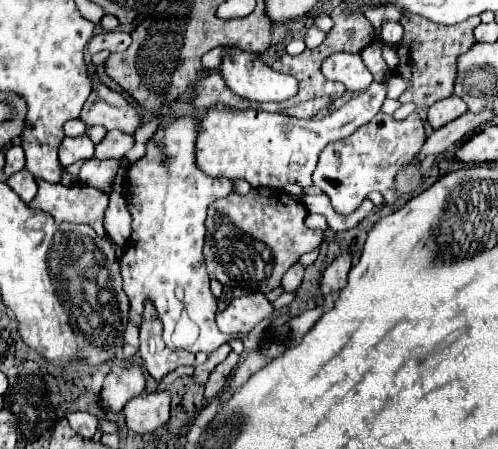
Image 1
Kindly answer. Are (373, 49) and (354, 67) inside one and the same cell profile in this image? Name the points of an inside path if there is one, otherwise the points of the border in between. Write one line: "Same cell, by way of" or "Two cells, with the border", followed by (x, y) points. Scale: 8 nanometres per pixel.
Two cells, with the border (360, 52), (362, 60), (364, 61), (364, 64), (366, 64), (366, 68), (368, 68), (368, 70), (372, 73), (372, 76), (374, 77), (374, 84)

